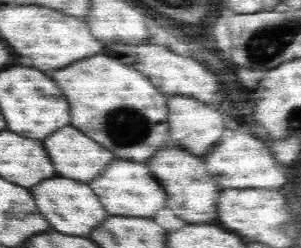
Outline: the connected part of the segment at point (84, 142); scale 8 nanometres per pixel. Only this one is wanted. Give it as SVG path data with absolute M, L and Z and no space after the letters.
M72 126L50 134L44 140L44 148L48 150L60 176L76 178L80 182L96 178L114 160L112 152Z

